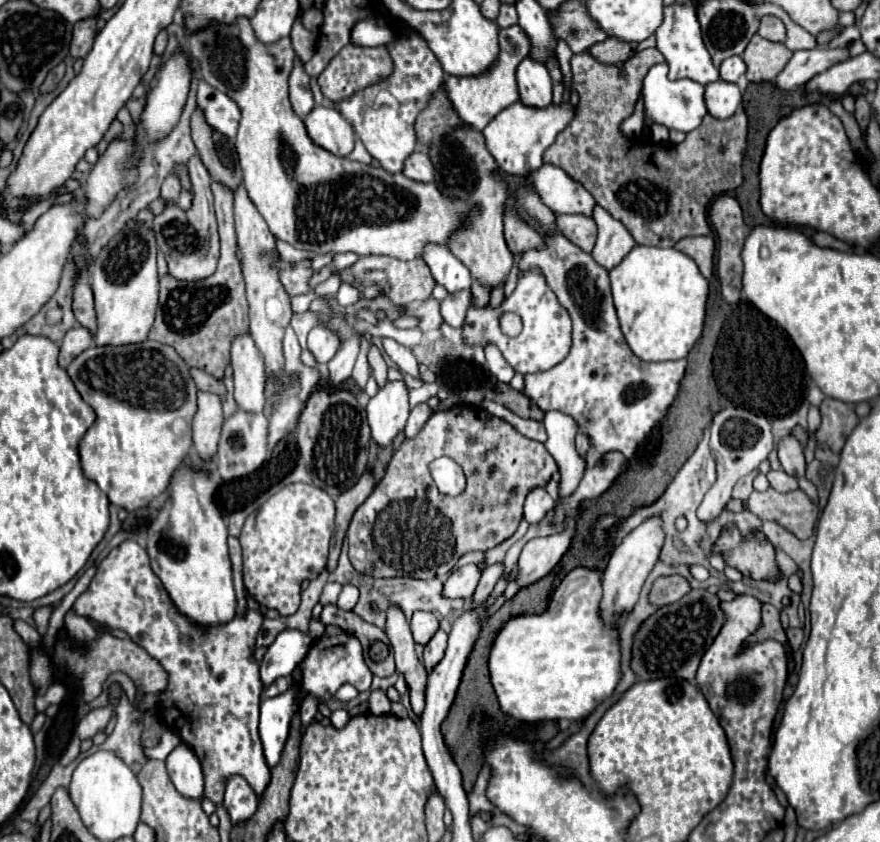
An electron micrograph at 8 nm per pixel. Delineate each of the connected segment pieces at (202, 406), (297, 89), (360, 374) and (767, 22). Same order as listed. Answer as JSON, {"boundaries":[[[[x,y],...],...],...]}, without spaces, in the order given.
{"boundaries":[[[[197,393],[199,409],[193,417],[193,443],[203,461],[211,461],[217,455],[219,433],[223,425],[221,401],[213,393]]],[[[295,59],[295,67],[289,77],[289,99],[291,99],[293,111],[301,119],[305,119],[311,113],[311,109],[315,107],[315,101],[313,101],[313,95],[309,89],[309,77],[303,71],[303,65],[299,63],[299,59]]],[[[363,339],[361,341],[361,351],[359,351],[359,357],[355,361],[355,367],[353,367],[353,379],[359,383],[359,387],[363,389],[367,379],[369,379],[369,361],[367,361],[367,349],[369,349],[369,341]]],[[[765,15],[761,19],[761,25],[759,25],[757,33],[763,39],[769,39],[769,41],[779,41],[779,43],[785,41],[785,25],[783,25],[781,19],[777,19],[773,15]]]]}

